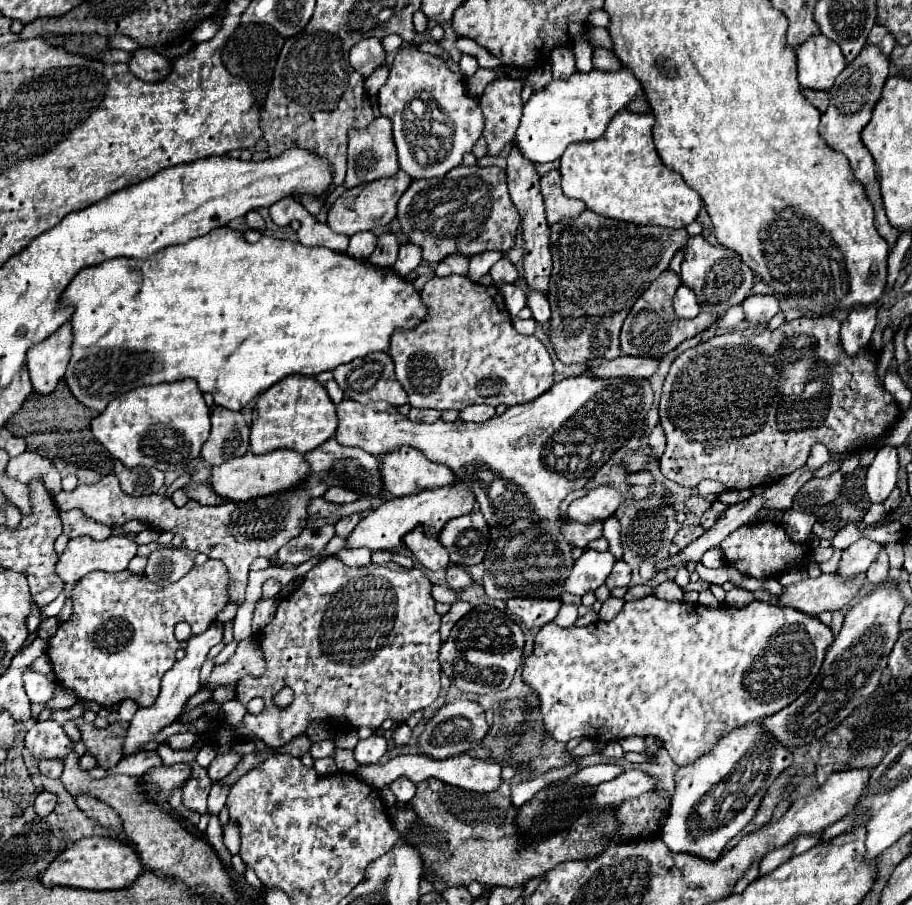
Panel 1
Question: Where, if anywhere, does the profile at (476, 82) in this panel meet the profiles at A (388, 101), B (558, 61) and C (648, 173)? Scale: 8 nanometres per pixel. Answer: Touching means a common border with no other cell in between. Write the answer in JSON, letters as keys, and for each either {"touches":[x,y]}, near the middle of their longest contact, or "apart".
{"A":{"touches":[468,92]},"B":"apart","C":"apart"}

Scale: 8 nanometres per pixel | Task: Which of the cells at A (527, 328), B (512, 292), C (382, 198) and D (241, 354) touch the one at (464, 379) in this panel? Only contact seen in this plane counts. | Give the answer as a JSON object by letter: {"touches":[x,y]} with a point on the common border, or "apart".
{"A":{"touches":[517,330]},"B":{"touches":[505,303]},"C":"apart","D":{"touches":[414,326]}}

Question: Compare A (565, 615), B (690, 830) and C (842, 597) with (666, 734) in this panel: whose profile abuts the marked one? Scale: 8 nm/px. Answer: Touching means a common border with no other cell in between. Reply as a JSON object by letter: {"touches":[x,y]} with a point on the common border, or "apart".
{"A":{"touches":[562,626]},"B":{"touches":[717,741]},"C":{"touches":[799,610]}}

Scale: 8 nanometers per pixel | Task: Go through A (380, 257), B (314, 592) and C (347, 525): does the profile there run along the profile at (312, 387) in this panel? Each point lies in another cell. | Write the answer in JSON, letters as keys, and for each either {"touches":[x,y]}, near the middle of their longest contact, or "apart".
{"A":"apart","B":"apart","C":"apart"}

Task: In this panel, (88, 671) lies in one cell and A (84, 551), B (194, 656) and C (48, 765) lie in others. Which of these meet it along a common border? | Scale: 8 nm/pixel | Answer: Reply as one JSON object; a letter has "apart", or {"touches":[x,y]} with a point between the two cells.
{"A":{"touches":[99,570]},"B":{"touches":[160,687]},"C":"apart"}

